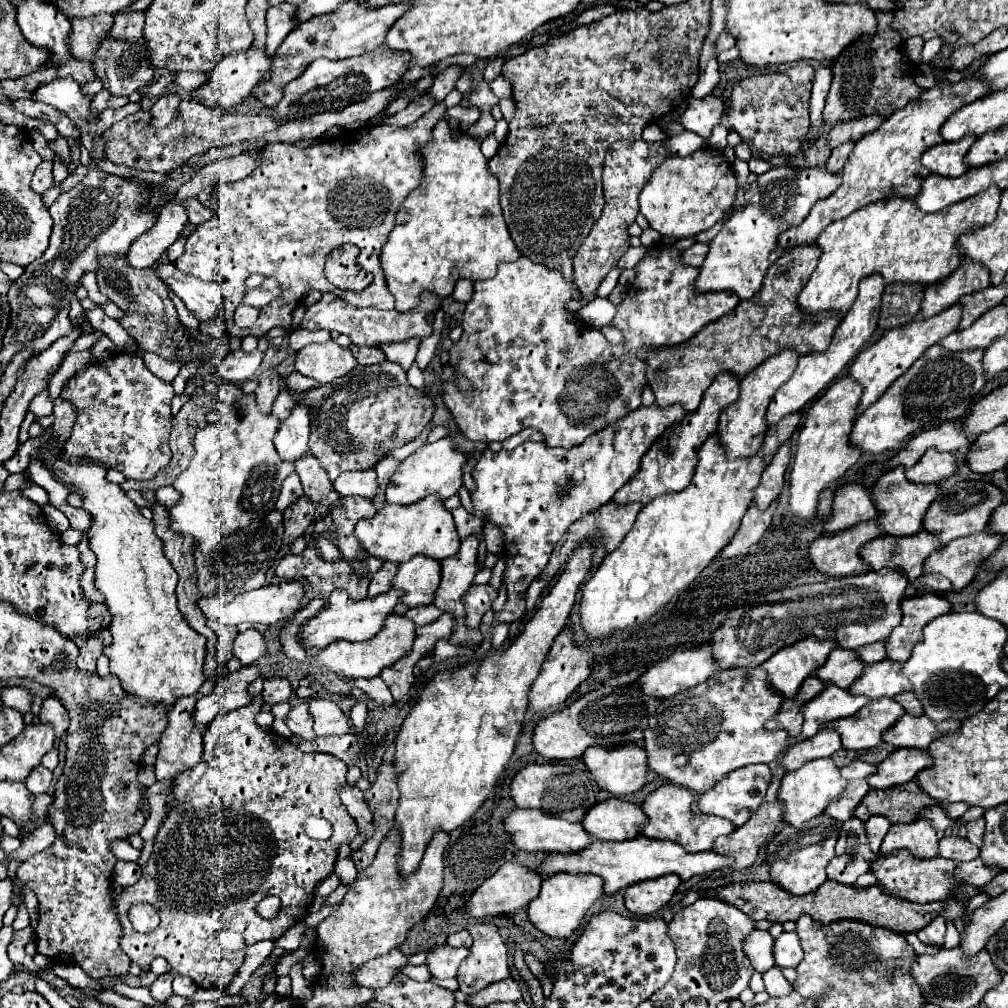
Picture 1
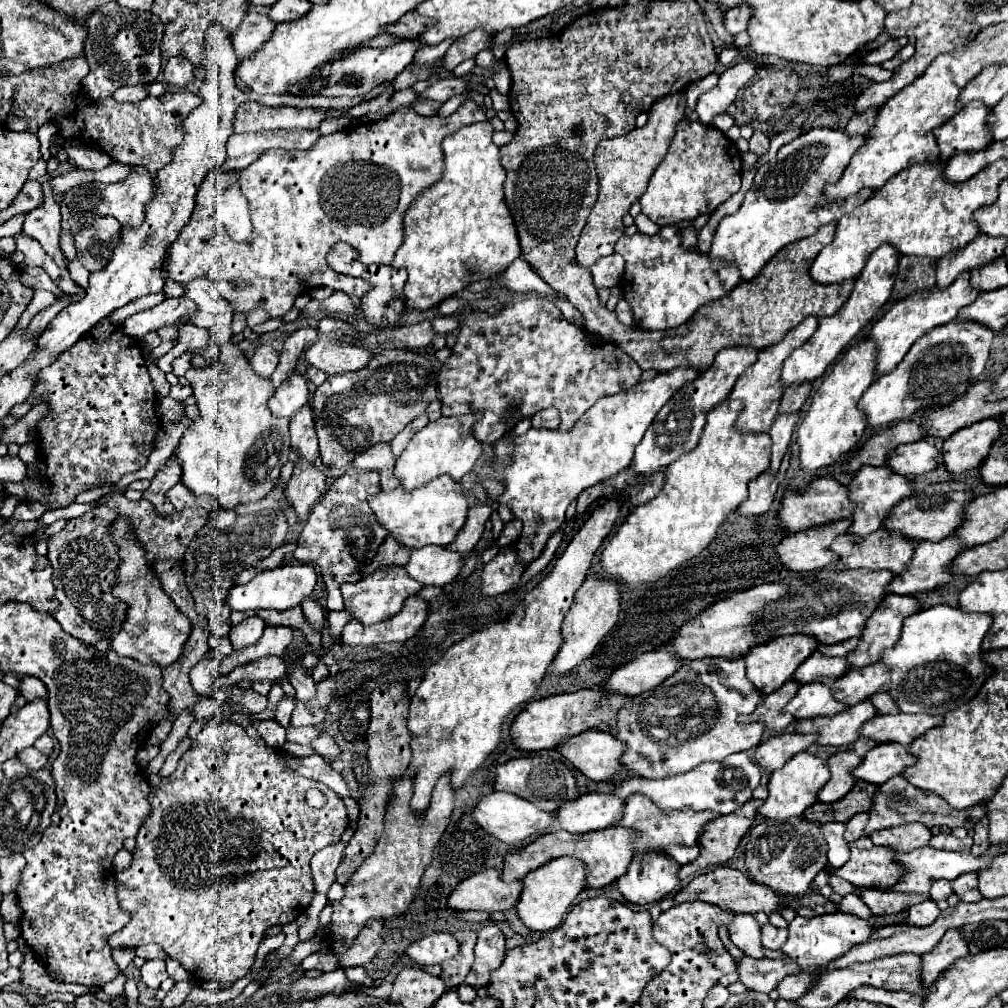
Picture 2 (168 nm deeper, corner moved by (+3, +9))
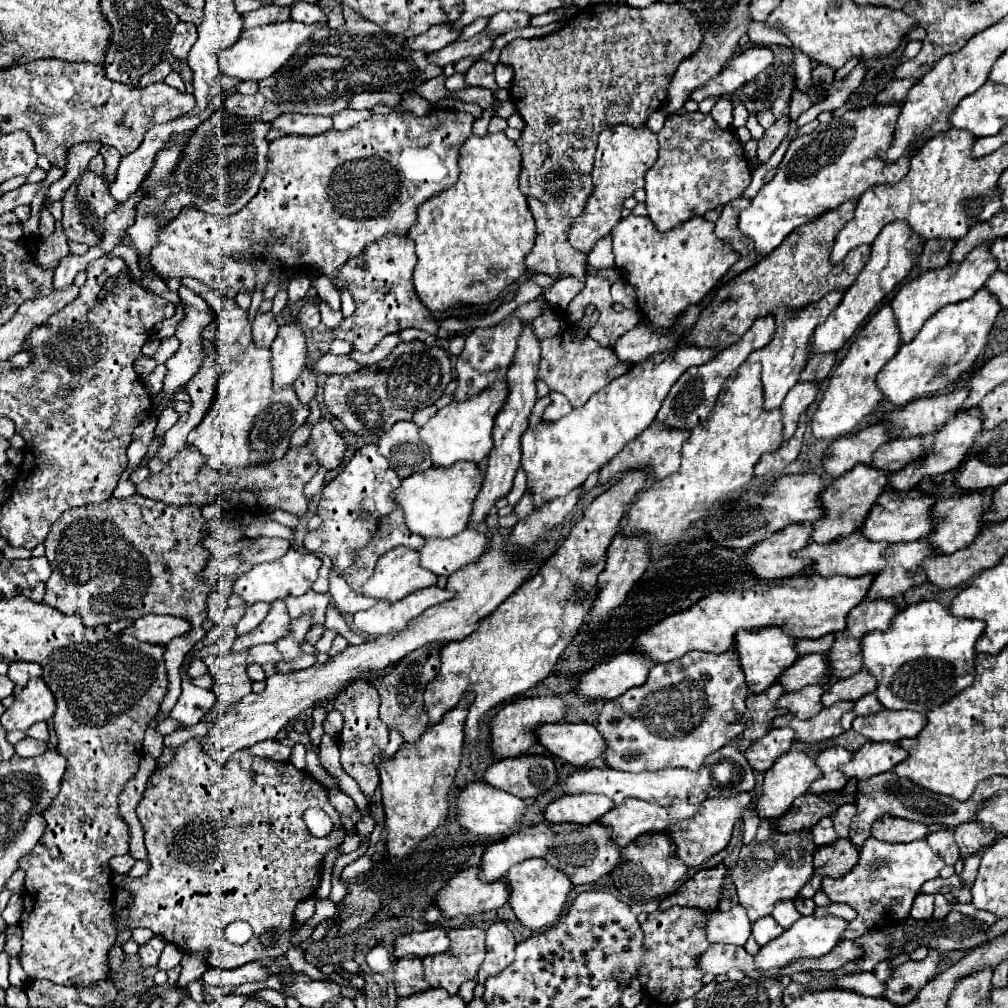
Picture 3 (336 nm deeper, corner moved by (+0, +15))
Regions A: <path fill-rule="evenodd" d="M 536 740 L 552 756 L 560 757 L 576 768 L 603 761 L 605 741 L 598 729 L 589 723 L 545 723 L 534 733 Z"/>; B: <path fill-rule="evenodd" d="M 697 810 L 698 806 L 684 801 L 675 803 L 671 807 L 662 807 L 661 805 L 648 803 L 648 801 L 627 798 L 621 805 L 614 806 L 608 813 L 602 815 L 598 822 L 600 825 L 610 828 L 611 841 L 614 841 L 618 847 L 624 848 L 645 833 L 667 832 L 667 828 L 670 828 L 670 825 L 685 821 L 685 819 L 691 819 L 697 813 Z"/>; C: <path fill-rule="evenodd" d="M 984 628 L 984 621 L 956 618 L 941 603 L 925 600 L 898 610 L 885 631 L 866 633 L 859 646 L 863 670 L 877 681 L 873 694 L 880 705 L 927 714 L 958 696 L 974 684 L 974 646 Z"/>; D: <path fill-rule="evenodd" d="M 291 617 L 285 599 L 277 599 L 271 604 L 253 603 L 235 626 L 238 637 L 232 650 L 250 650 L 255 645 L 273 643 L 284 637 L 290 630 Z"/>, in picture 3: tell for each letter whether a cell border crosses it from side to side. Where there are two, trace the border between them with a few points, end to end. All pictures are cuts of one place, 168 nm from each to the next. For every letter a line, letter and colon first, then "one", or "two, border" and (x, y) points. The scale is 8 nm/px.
A: one
B: one
C: one
D: two, border (271, 604), (259, 624), (238, 636)

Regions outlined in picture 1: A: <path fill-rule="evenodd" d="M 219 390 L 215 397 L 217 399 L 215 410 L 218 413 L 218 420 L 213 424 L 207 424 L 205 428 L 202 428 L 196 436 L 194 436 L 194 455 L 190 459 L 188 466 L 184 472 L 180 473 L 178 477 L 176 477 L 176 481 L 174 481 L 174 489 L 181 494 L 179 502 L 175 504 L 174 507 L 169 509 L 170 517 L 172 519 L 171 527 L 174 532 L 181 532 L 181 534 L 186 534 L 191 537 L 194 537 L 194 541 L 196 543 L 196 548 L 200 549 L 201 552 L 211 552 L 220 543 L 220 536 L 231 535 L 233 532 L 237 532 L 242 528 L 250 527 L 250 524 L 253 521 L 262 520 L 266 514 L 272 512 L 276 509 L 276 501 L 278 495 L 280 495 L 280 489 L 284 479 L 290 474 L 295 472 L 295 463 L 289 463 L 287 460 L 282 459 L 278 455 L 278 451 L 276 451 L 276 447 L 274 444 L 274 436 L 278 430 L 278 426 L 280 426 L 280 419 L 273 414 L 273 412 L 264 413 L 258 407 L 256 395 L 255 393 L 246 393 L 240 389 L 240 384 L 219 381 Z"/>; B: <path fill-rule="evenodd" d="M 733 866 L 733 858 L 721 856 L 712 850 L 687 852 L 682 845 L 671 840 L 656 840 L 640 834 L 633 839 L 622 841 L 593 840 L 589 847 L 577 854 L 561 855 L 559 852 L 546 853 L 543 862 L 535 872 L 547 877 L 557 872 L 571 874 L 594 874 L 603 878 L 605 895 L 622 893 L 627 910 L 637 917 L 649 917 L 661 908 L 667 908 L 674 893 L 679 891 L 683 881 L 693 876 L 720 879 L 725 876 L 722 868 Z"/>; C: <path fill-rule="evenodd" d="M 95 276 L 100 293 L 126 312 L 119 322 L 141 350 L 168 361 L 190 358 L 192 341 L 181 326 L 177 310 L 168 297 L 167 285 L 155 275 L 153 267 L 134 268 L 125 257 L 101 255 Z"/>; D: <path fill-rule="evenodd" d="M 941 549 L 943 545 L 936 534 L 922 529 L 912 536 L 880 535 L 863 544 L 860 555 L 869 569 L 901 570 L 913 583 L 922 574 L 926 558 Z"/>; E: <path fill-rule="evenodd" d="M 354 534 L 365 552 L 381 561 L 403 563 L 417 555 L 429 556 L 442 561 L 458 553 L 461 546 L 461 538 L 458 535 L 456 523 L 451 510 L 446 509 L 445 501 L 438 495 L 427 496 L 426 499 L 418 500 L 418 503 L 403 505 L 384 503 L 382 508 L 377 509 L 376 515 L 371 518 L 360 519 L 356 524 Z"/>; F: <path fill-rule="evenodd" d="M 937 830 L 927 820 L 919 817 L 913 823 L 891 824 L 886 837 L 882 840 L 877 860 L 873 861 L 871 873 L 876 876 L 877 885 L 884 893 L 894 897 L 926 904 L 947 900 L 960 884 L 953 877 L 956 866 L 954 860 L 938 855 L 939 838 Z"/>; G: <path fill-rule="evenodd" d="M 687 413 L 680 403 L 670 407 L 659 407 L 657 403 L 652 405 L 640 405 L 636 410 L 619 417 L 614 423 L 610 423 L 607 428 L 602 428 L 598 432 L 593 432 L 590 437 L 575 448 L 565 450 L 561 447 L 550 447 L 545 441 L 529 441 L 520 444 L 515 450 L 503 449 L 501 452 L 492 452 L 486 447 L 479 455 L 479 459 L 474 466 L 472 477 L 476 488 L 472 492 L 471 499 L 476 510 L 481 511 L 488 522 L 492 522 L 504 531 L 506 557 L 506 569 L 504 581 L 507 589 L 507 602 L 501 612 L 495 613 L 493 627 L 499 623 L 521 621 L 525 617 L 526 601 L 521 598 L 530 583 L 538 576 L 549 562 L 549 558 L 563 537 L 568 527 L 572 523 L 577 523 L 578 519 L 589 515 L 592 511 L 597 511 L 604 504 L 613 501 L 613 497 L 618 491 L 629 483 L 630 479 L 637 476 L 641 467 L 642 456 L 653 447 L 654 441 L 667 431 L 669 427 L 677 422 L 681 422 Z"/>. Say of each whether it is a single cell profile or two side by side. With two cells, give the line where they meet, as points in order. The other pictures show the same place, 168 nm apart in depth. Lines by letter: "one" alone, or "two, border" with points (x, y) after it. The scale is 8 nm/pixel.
A: one
B: two, border (683, 880), (676, 874), (666, 873), (632, 883), (623, 892)
C: one
D: one
E: one
F: two, border (879, 853), (888, 854), (904, 849), (921, 859), (932, 858), (938, 855)
G: one

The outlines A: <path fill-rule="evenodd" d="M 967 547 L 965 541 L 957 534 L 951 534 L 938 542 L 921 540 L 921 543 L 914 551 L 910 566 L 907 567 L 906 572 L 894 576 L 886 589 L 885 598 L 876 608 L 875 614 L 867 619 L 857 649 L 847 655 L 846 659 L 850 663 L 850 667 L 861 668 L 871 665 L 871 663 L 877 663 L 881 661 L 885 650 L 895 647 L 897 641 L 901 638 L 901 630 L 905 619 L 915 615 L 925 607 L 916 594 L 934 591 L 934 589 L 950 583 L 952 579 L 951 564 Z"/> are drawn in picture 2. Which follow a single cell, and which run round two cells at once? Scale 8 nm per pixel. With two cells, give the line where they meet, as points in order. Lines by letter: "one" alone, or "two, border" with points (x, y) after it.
A: two, border (886, 593), (895, 592), (899, 594), (913, 594), (915, 596)

